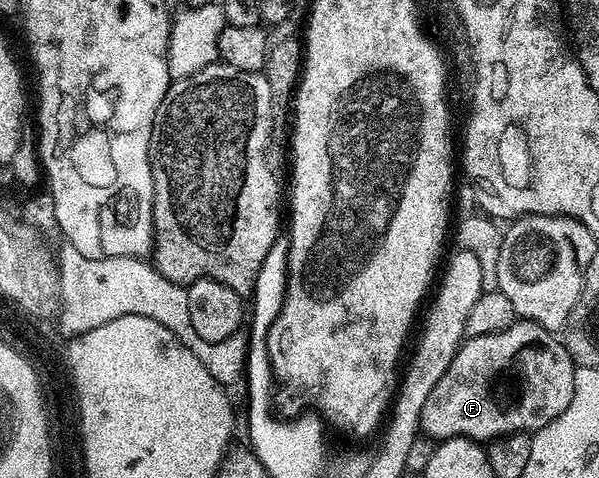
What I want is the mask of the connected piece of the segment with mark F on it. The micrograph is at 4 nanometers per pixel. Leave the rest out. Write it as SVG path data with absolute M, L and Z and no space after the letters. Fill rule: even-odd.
M515 320L494 334L467 337L444 376L440 376L440 384L432 388L432 396L424 400L421 433L431 440L473 438L486 444L502 435L533 432L552 424L572 400L576 369L574 357L566 351L565 341L558 339L557 342L554 338L557 337L540 324L525 320Z

